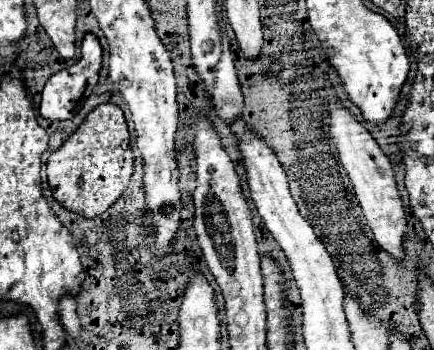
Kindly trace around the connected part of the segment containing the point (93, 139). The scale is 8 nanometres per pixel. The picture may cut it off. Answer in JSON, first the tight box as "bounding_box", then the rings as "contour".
{"bounding_box":[46,102,134,218],"contour":[[[110,102],[96,106],[84,118],[78,130],[56,152],[52,152],[46,162],[48,184],[54,198],[64,208],[86,218],[94,218],[106,212],[128,188],[132,176],[134,154],[128,138],[130,136],[122,110]]]}

